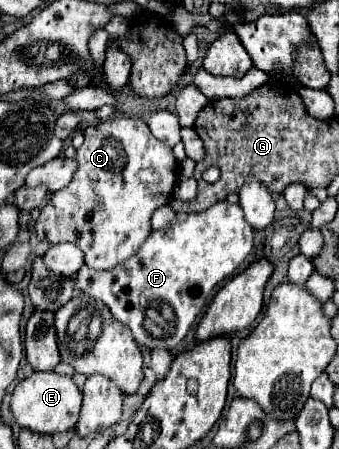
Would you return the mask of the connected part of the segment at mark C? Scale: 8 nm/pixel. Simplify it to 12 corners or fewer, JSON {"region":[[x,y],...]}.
{"region":[[137,117],[87,127],[35,221],[99,271],[149,237],[177,181]]}

